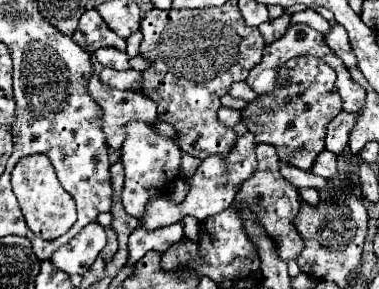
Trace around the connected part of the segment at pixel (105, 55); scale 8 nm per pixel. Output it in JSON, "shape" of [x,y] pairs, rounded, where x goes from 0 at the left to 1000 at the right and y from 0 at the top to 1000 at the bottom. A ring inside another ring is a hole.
{"shape":[[[264,166],[248,180],[248,201],[259,221],[301,235],[301,242],[338,242],[343,235],[338,187],[311,166]]]}

